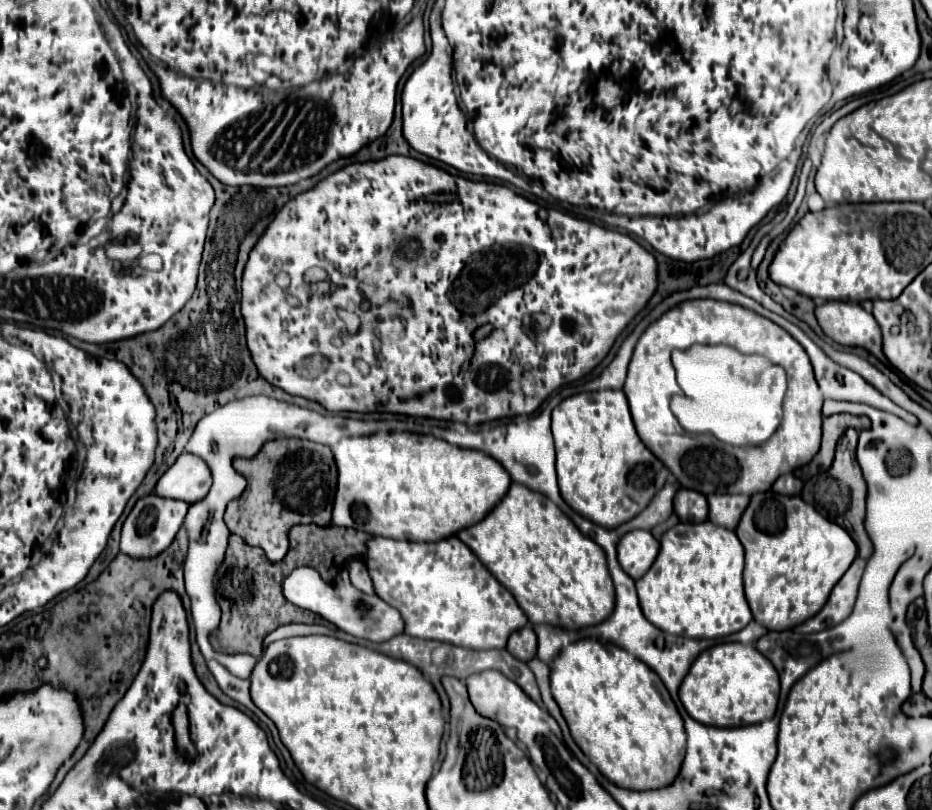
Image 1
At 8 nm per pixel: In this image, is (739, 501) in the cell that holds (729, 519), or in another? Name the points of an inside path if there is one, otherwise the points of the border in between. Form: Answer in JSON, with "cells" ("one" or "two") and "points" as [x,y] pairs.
{"cells":"one","points":[[732,504]]}

